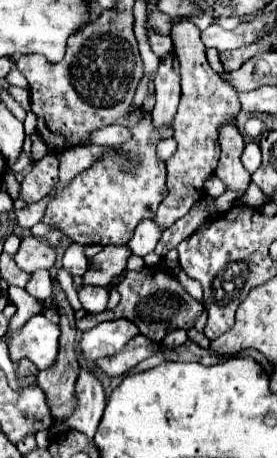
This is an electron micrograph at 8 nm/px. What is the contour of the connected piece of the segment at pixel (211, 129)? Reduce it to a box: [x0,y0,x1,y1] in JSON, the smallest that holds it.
[156,19,240,229]

